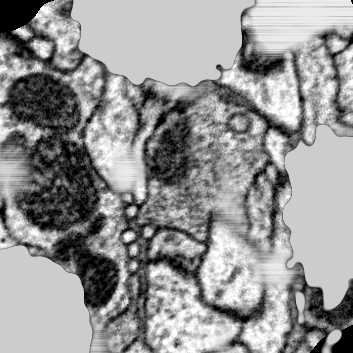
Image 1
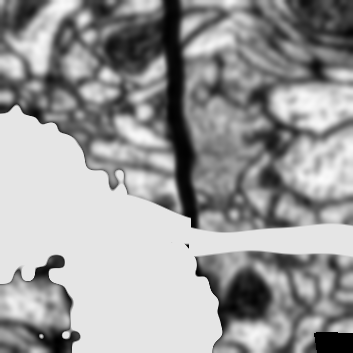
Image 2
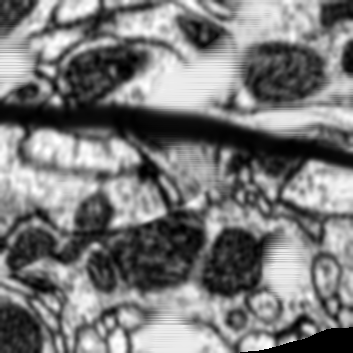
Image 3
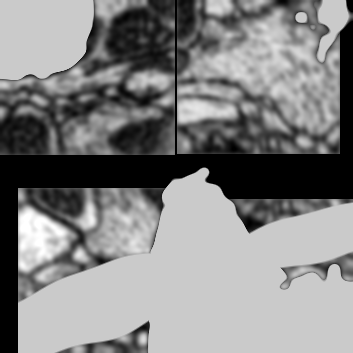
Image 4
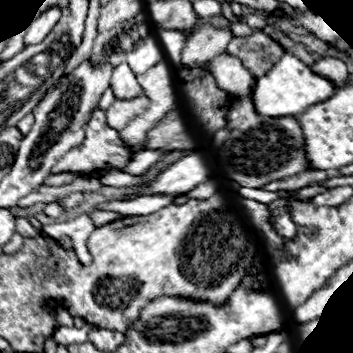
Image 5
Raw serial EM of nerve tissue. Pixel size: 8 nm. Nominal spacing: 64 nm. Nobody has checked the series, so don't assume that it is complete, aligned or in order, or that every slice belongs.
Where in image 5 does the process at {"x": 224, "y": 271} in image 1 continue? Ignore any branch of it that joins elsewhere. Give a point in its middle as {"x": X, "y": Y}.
{"x": 288, "y": 89}

